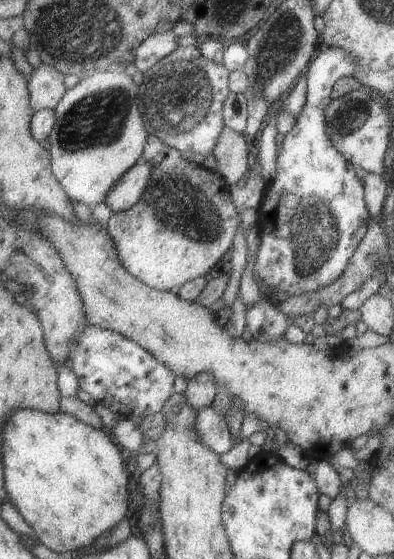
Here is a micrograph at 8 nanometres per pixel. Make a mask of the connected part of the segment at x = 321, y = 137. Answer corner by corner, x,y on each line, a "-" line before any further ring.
322,46
304,70
306,77
305,103
295,118
294,126
284,135
281,144
276,146
274,178
264,189
260,206
252,211
251,220
259,228
259,245
256,249
253,273
272,290
282,290
290,296
316,292
319,288
332,284
344,272
348,259
366,234
371,216
363,199
363,184
356,177
352,163
334,148
327,133
325,106
331,101
331,90
336,79
350,76
356,70
352,55
342,49

